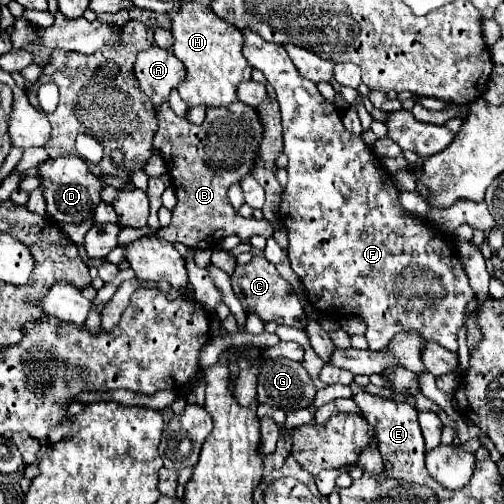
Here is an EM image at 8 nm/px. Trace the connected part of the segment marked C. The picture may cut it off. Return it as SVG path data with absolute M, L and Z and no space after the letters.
M254 254L254 258L248 264L236 266L236 270L232 274L232 288L234 288L234 292L236 292L240 304L244 306L246 312L258 314L264 322L276 322L276 324L294 326L294 328L304 330L304 326L306 326L306 314L304 314L304 310L300 306L300 300L298 300L296 292L278 274L278 270L274 268L274 264L268 262L264 256Z

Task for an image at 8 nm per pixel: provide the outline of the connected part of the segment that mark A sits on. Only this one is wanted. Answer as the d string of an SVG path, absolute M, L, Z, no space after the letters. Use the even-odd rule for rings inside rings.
M150 46L148 50L140 52L134 64L134 74L140 82L144 94L154 102L158 108L172 88L184 80L184 64L170 52L158 46Z

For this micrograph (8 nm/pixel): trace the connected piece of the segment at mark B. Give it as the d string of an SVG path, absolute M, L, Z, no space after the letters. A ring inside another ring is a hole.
M164 102L164 106L158 108L158 132L154 134L152 148L166 160L178 202L172 210L172 222L150 236L164 238L168 242L182 242L194 250L216 248L222 238L230 234L238 234L242 242L256 234L262 234L264 238L274 236L278 230L276 222L266 222L264 218L260 222L246 220L238 216L226 198L228 186L240 182L252 172L262 136L264 126L256 108L244 106L242 102L234 102L232 108L208 108L202 124L190 124L186 118L176 116L168 102Z

